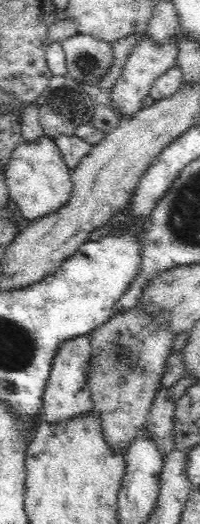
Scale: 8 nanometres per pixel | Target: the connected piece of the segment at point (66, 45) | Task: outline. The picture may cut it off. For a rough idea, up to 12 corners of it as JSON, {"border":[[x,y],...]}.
{"border":[[77,34],[60,44],[67,77],[96,85],[112,44]]}

